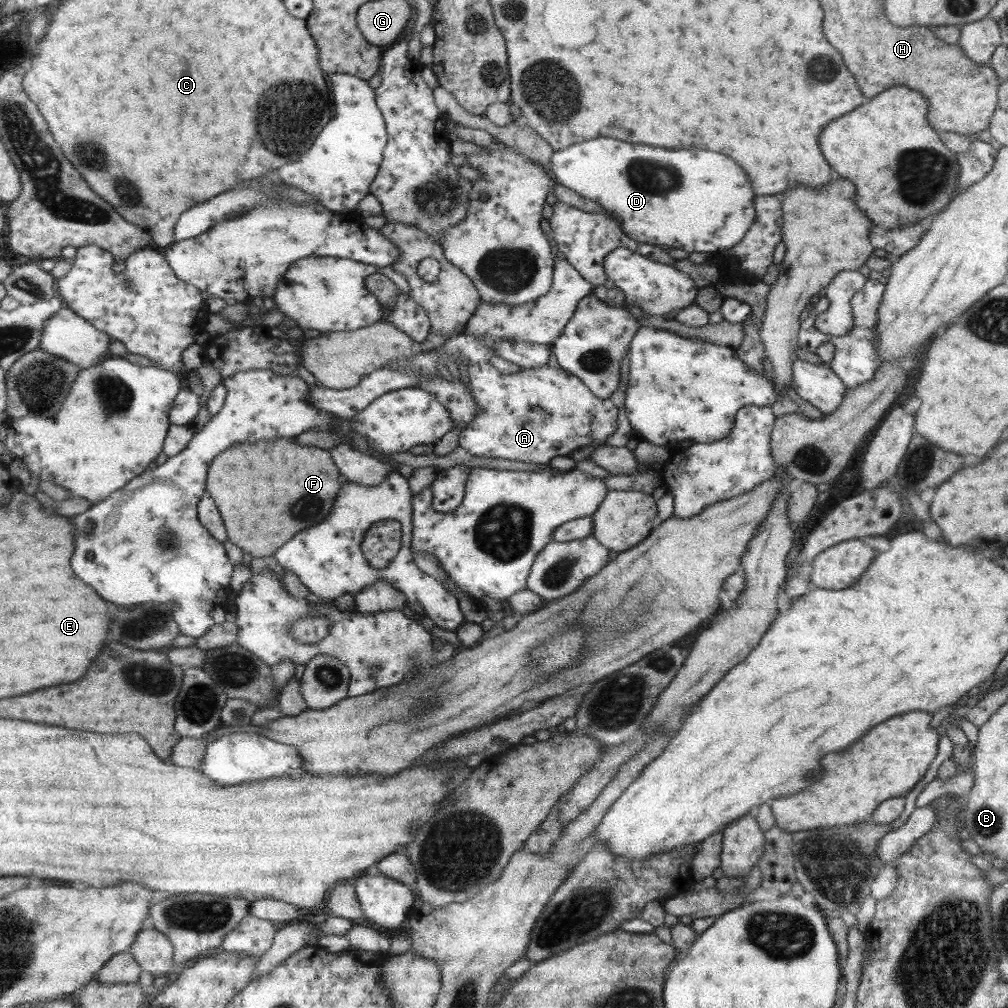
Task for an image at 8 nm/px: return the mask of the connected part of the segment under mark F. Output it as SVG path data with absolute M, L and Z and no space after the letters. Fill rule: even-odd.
M271 438L248 444L234 444L232 448L218 454L209 468L205 490L210 492L212 500L216 502L222 514L230 542L238 544L238 548L242 548L244 553L248 552L256 558L273 556L294 534L322 522L331 513L336 496L343 485L343 478L334 464L330 450L300 445L297 439L292 440L292 438Z

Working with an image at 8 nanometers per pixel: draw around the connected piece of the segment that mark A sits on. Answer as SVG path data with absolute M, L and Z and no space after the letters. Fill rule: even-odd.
M480 363L470 365L467 370L477 415L462 429L458 444L474 456L548 465L555 456L571 456L575 450L591 444L604 445L608 436L616 432L619 408L610 399L601 399L591 394L590 389L577 376L562 368L547 365L504 374L490 363Z

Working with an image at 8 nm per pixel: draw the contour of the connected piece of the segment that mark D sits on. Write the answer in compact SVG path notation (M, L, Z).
M594 138L554 151L550 174L555 182L584 198L595 200L601 208L620 220L623 235L638 243L662 249L674 248L690 253L717 254L732 249L756 221L754 192L744 170L728 156L712 150L668 150L636 146L614 138Z

